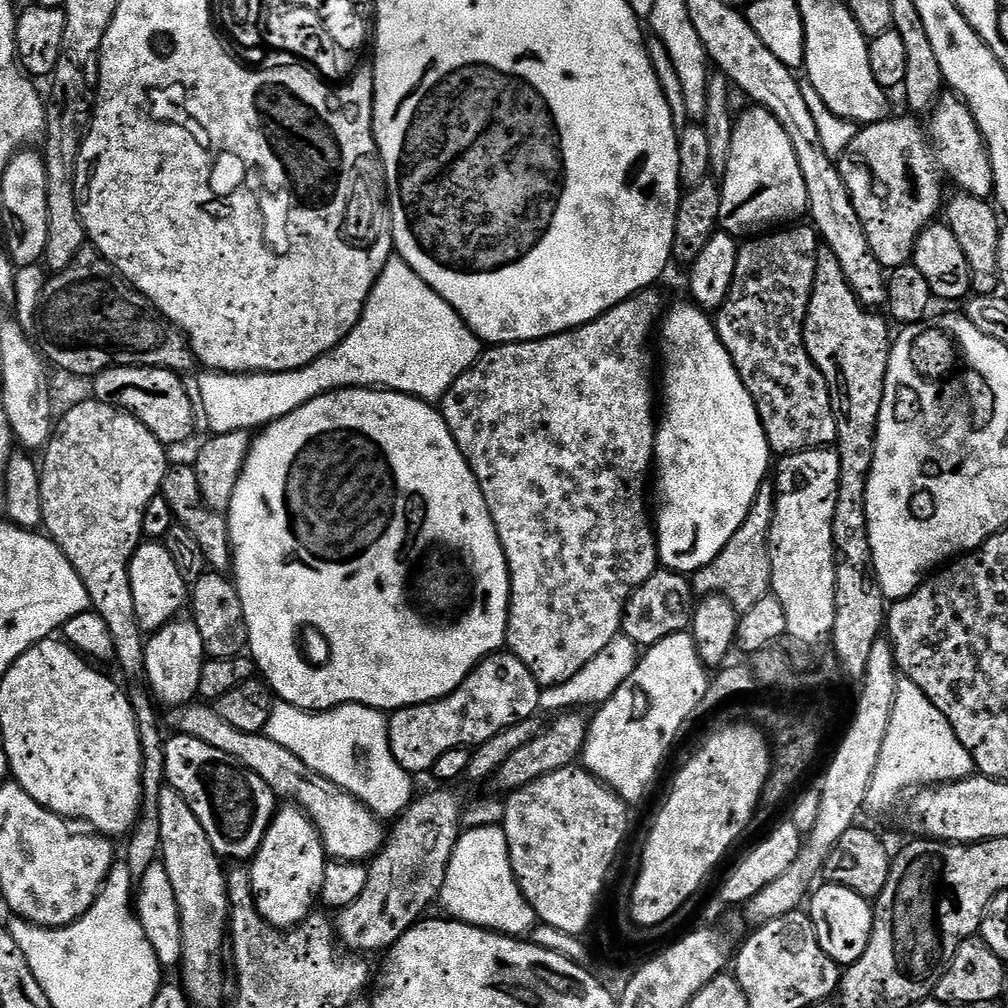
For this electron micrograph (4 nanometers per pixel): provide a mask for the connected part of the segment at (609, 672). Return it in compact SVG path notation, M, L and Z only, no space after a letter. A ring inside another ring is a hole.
M622 634L610 638L610 643L599 654L594 654L594 658L590 658L590 662L586 662L586 666L582 666L578 674L566 678L566 682L561 684L541 687L539 711L563 714L569 710L585 710L584 708L591 709L605 704L616 693L618 686L622 686L622 682L626 682L626 678L634 674L641 655L641 649L630 638Z

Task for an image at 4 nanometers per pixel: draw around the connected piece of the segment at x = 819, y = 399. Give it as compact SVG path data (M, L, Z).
M792 226L769 231L772 232L769 236L757 235L740 244L738 262L734 266L734 282L724 304L714 316L718 338L722 346L726 346L758 410L769 449L776 454L809 452L812 448L827 448L836 442L836 419L830 402L830 390L826 386L826 378L818 366L814 366L804 345L804 319L814 286L818 237L811 226L788 227Z

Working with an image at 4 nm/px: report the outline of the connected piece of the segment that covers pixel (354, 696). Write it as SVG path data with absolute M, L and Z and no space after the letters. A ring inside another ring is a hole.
M340 388L337 392L323 392L318 398L306 402L306 406L298 406L286 418L276 420L272 424L265 424L259 429L260 436L251 441L248 449L248 457L244 463L242 474L238 478L238 486L234 486L234 498L230 502L226 513L230 538L232 539L232 567L231 571L236 572L234 583L238 594L242 598L242 610L246 614L246 626L248 627L247 651L258 669L259 675L265 684L272 689L273 693L283 703L292 704L304 712L328 712L331 708L341 708L344 704L361 704L367 708L377 709L385 714L391 714L398 708L409 708L415 704L428 704L432 700L441 700L443 696L449 696L463 680L472 673L481 660L493 652L501 651L508 639L508 599L510 598L510 578L508 577L508 563L506 554L502 550L502 542L498 538L498 530L490 518L490 510L482 498L482 490L466 462L466 458L458 450L450 430L446 426L443 416L429 401L419 400L416 396L407 396L405 392L390 392L378 388ZM305 628L318 630L326 638L330 658L319 666L309 664L300 651L299 635Z

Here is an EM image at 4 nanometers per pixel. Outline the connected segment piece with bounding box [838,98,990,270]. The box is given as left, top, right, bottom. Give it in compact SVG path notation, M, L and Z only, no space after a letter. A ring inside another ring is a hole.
M941 98L936 101L930 115L927 117L928 120L928 136L932 139L932 145L928 145L927 140L922 136L921 130L916 126L915 122L912 120L913 117L908 114L903 114L897 120L892 120L893 118L885 118L879 120L877 124L870 124L861 127L857 131L856 137L850 142L850 146L844 151L844 155L839 157L838 167L844 174L844 181L848 187L848 192L852 196L852 205L854 210L859 212L860 221L862 226L868 229L868 241L872 247L872 253L874 258L878 258L878 262L886 270L891 270L902 266L903 264L909 263L912 258L912 248L916 244L917 237L920 236L920 231L928 227L929 224L933 223L937 219L938 213L942 208L942 196L940 200L940 175L945 172L950 179L953 180L957 185L957 189L963 190L970 196L979 196L981 198L987 197L987 192L990 192L990 169L988 167L988 148L984 145L983 140L980 139L980 131L978 126L972 123L972 115L970 114L968 108L964 106L963 100L959 98L951 98L952 100L947 100L947 98Z

